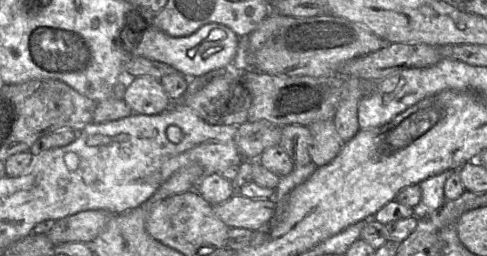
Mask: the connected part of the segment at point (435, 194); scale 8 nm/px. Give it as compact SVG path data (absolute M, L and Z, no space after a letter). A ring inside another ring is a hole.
M445 171L421 182L422 197L417 206L413 208L414 216L423 219L439 209L446 201L444 186L447 179L455 171Z

